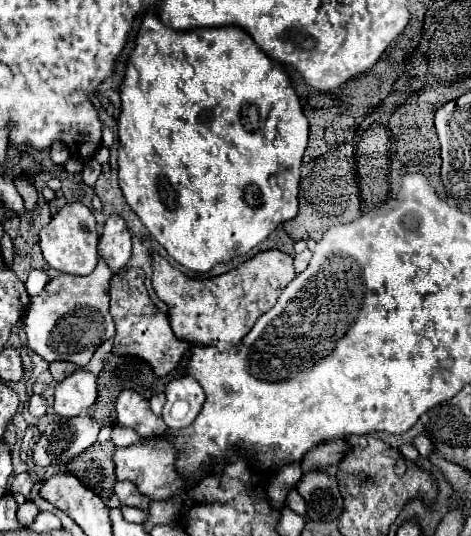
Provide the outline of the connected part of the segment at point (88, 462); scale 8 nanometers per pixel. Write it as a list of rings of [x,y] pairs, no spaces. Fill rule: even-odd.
[[[94,443],[90,451],[84,451],[84,455],[78,455],[78,459],[72,459],[66,465],[66,471],[80,479],[90,491],[98,493],[98,497],[106,503],[112,497],[112,487],[116,483],[114,475],[114,443]]]

